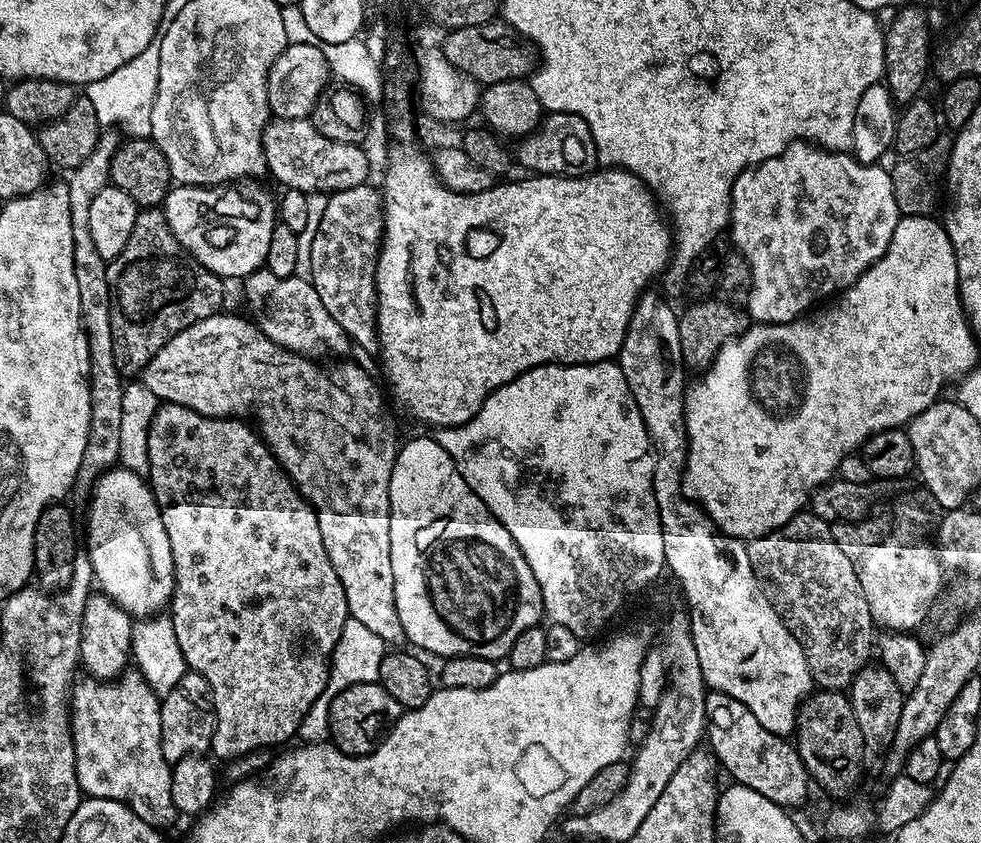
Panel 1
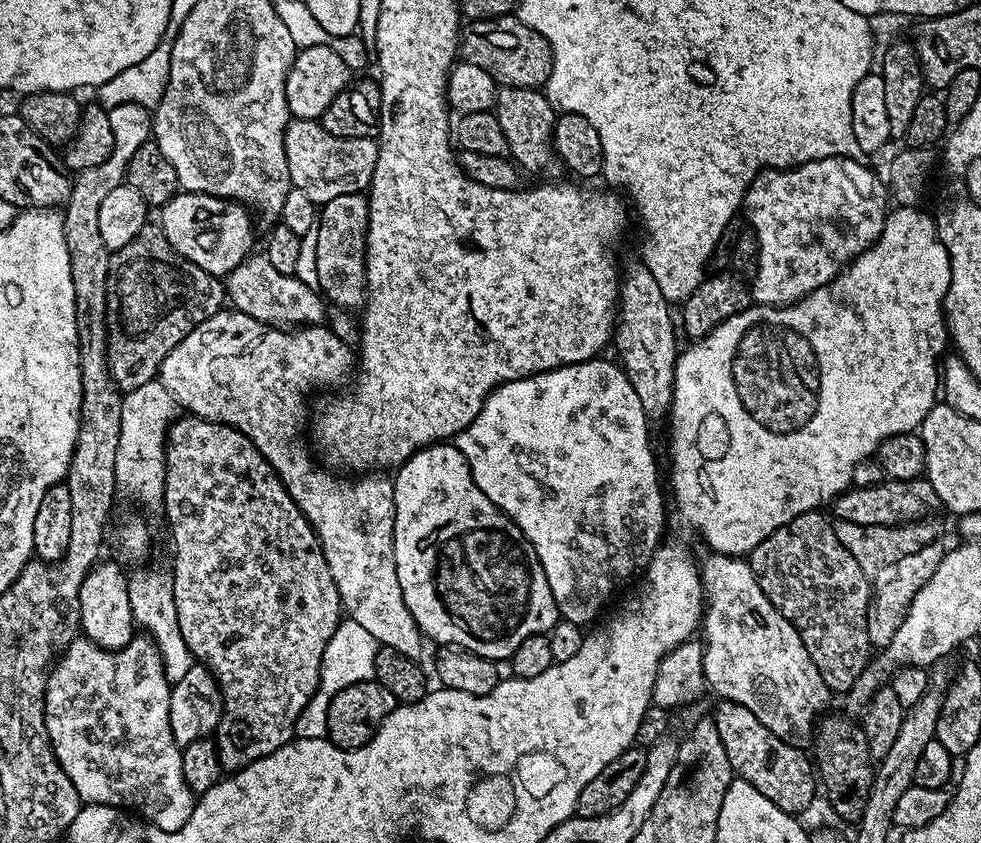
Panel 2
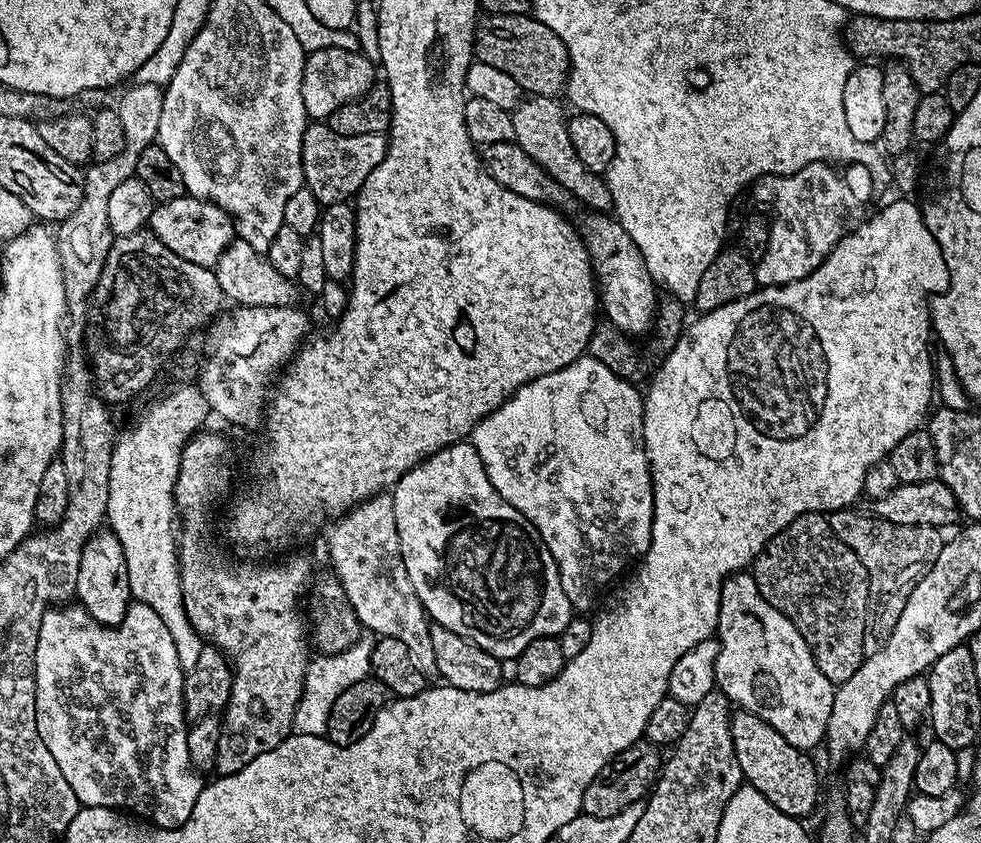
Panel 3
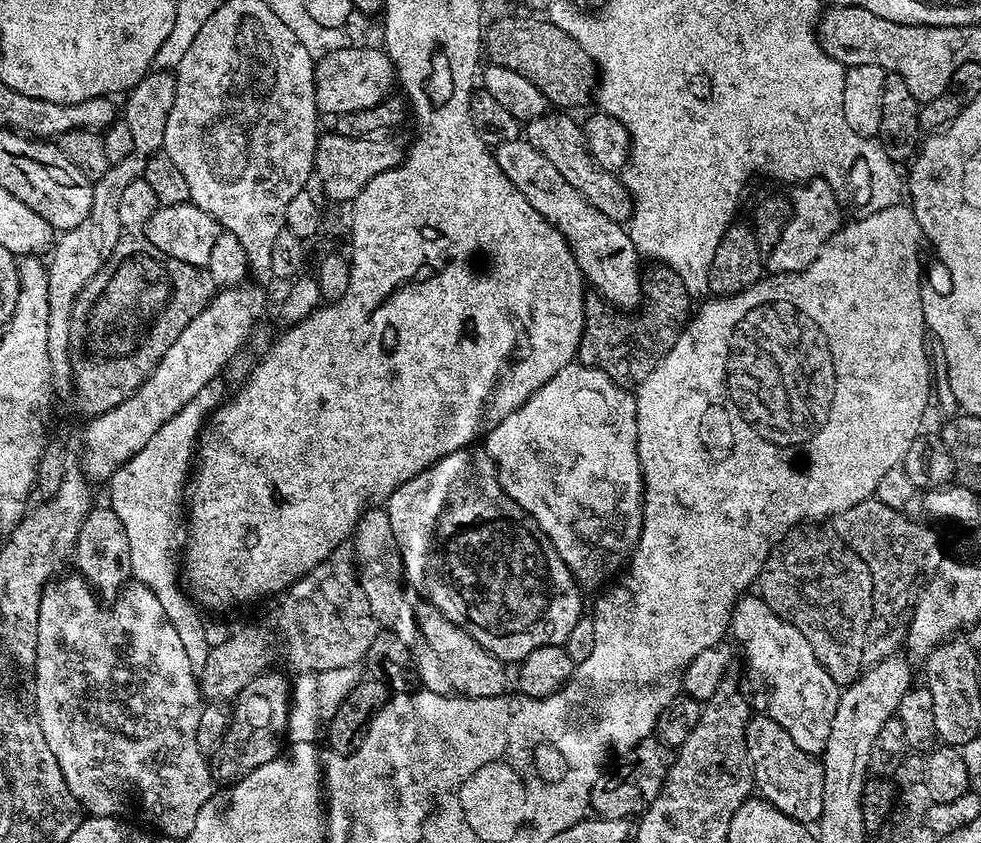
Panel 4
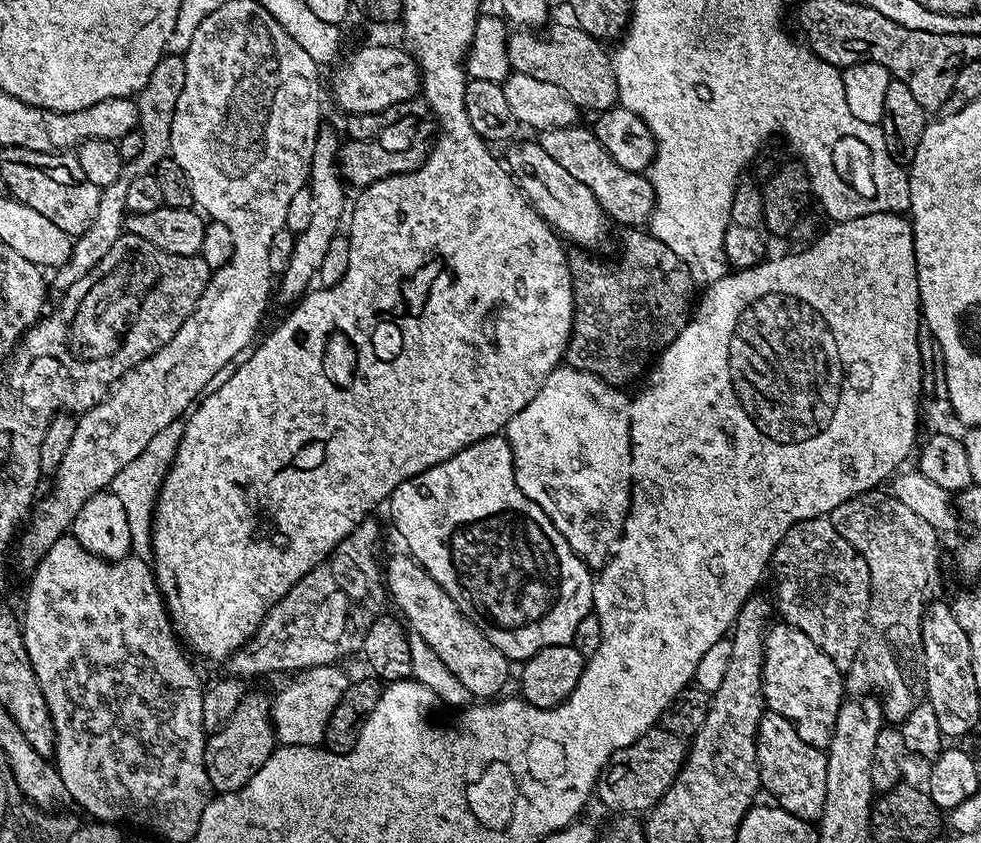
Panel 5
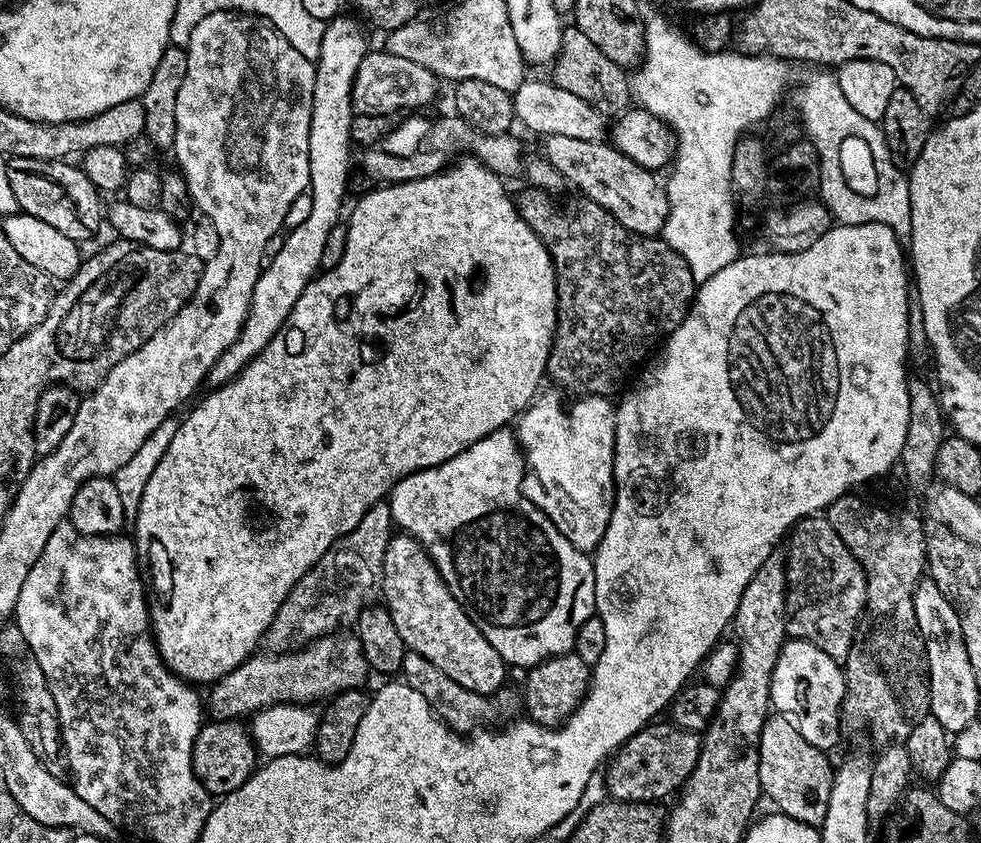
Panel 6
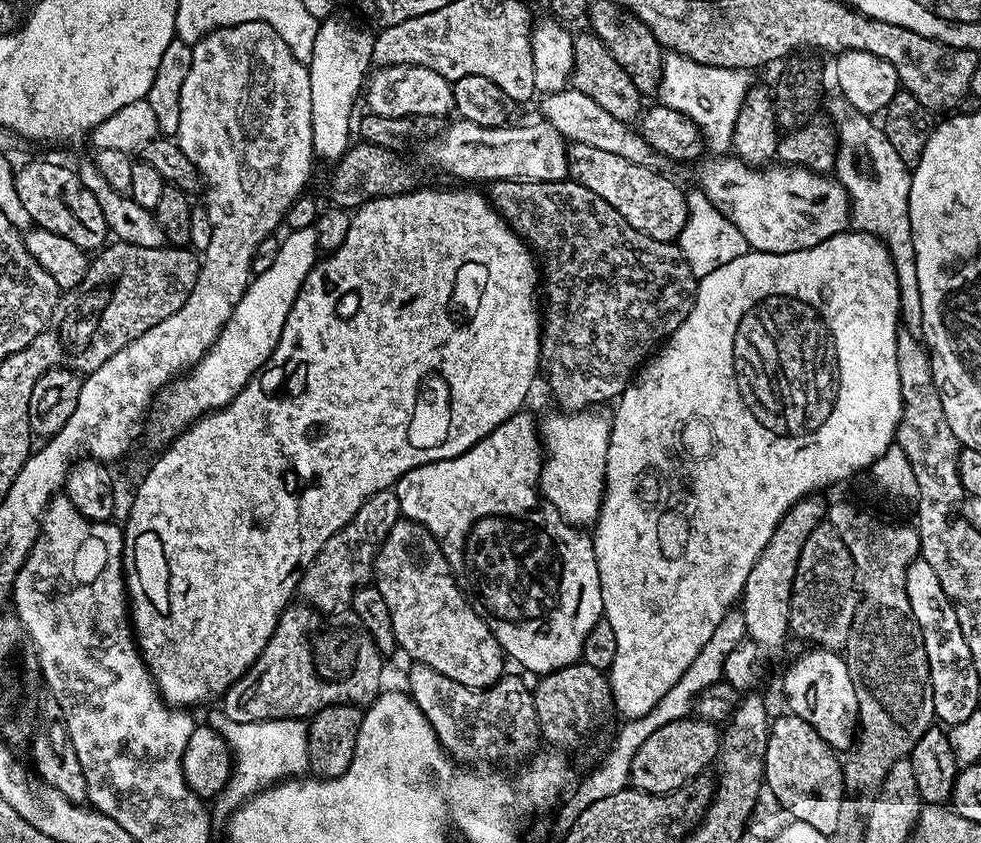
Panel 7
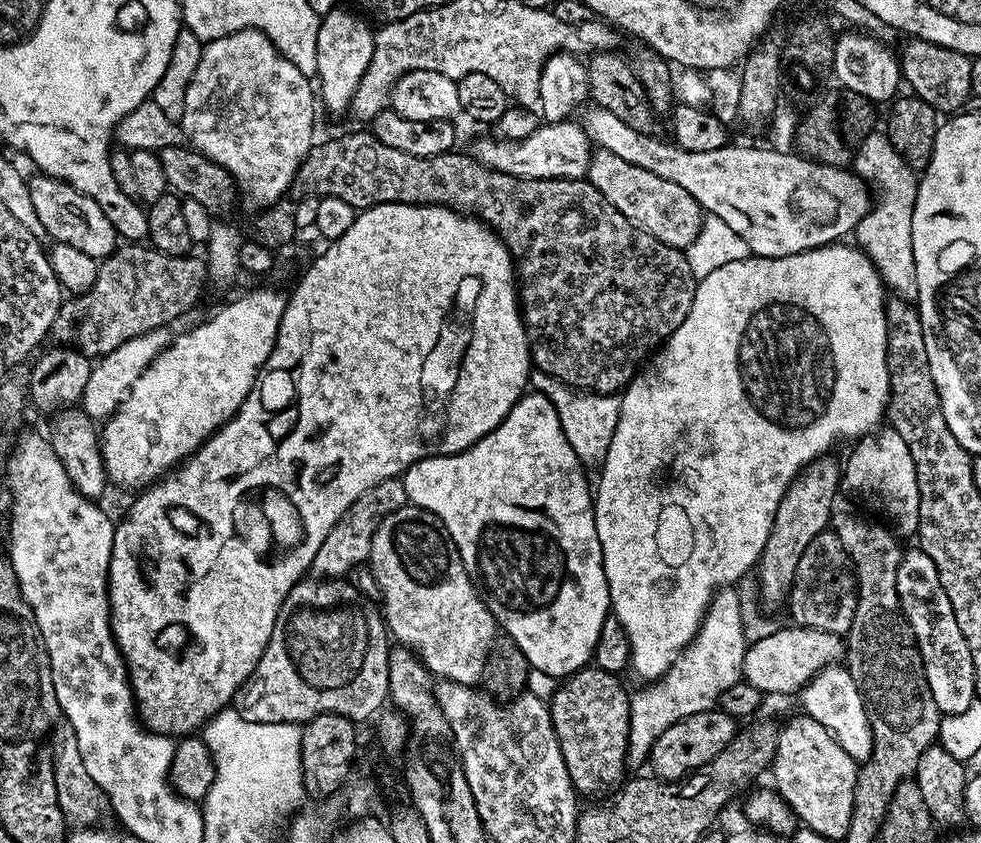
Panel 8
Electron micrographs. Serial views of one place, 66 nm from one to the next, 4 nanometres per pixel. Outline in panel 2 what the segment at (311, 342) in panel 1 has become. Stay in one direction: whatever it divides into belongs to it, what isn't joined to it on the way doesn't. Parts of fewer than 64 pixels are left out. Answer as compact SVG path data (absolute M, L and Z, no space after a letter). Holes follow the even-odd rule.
M250 254L225 277L225 293L231 307L273 326L311 326L324 324L327 307L323 297L295 277L282 274L270 264L264 254Z

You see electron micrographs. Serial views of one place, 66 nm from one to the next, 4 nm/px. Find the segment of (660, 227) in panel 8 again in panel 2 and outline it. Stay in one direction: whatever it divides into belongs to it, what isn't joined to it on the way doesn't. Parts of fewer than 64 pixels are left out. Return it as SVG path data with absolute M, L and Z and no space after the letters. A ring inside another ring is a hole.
M501 87L495 94L494 113L506 136L511 159L525 173L537 172L540 178L547 178L552 182L559 181L563 177L560 175L565 175L564 163L556 155L556 147L552 144L552 132L556 128L558 112L540 88Z

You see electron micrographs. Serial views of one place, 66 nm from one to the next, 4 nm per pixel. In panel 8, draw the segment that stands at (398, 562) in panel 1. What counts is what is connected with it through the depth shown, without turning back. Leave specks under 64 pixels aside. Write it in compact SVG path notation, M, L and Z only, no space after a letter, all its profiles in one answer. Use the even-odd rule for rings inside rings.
M532 390L521 396L520 400L506 414L506 418L490 434L486 434L476 444L472 444L464 452L455 452L452 456L431 456L419 460L404 472L402 477L404 489L408 495L408 503L416 508L426 510L440 519L440 524L448 531L448 537L454 542L458 554L462 558L462 566L466 566L468 576L476 585L476 591L484 605L495 618L499 631L509 636L511 643L528 660L529 669L541 672L544 676L560 676L567 678L589 667L590 661L596 655L598 634L602 630L602 622L610 615L612 603L610 590L606 582L606 570L602 562L602 546L598 542L598 530L594 518L594 492L590 487L590 480L584 477L585 469L582 461L574 454L570 442L564 433L562 422L558 418L558 410L554 410L554 402L548 396Z

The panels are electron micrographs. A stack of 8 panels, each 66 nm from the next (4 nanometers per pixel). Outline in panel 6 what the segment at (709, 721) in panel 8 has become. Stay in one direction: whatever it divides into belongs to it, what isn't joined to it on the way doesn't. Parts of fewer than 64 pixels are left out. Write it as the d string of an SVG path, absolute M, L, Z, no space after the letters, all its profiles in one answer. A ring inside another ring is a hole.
M653 722L640 732L635 732L615 753L607 765L606 775L608 795L611 799L621 800L627 804L652 804L656 800L664 800L668 795L679 793L684 783L690 778L700 754L701 737L694 732L677 728L671 722Z

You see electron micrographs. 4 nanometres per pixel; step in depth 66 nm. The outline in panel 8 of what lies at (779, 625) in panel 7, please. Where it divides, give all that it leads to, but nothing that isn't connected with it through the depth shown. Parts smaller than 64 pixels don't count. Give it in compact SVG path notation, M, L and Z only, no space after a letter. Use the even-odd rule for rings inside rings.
M831 455L819 456L817 460L811 460L805 468L799 472L792 480L791 486L782 494L782 502L778 502L778 510L774 514L774 522L770 526L770 538L766 538L766 546L762 550L758 561L758 572L760 570L760 590L758 589L759 599L765 600L768 604L783 605L788 598L788 592L794 582L794 574L798 570L798 562L802 559L802 550L818 538L832 523L836 504L836 492L841 491L840 473L842 471L839 463L832 461Z

